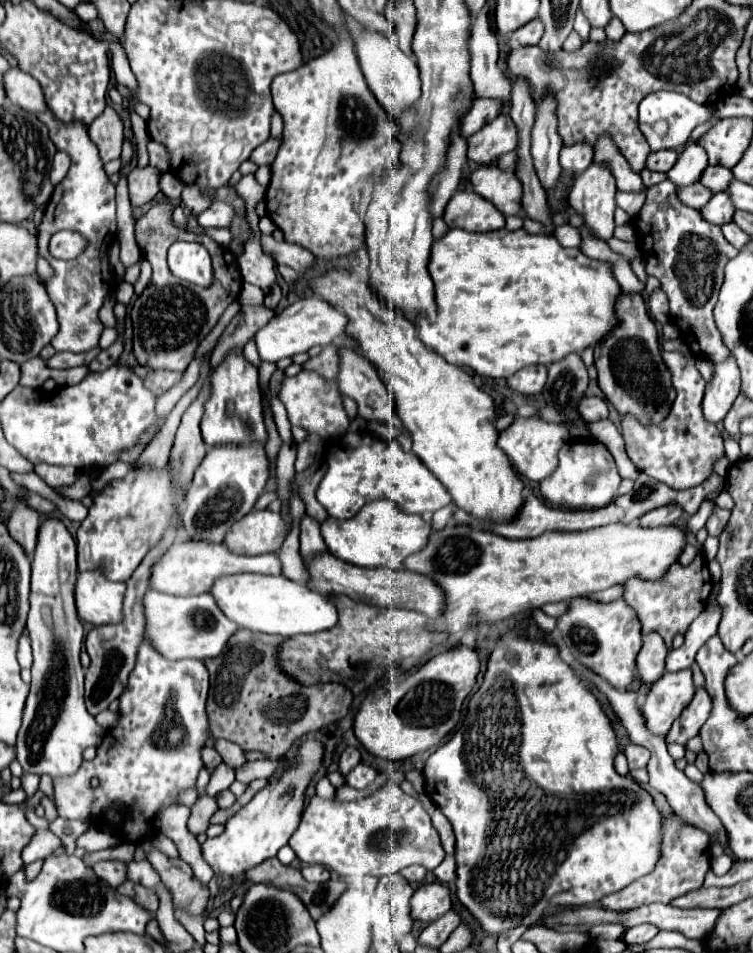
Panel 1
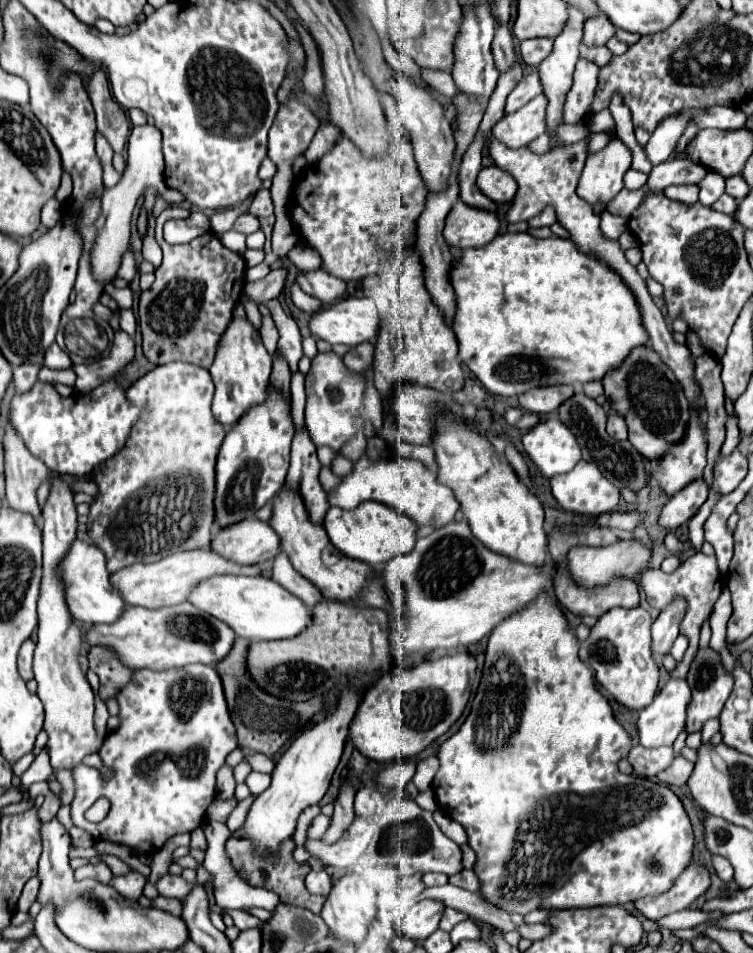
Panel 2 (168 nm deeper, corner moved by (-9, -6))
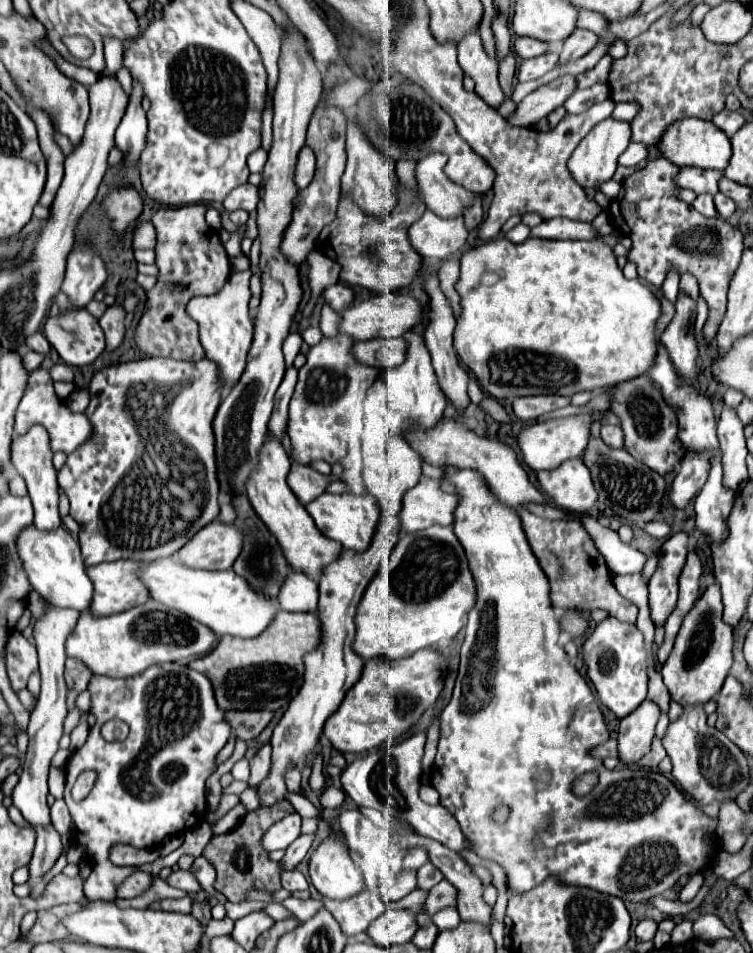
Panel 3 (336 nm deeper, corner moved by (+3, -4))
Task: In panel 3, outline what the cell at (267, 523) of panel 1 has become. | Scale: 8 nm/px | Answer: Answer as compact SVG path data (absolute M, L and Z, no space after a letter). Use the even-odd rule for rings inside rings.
M214 519L200 529L176 555L176 559L192 569L230 569L244 545L244 533L236 525Z

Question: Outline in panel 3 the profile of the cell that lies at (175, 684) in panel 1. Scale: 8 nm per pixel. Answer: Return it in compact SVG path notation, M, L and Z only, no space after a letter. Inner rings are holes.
M182 663L152 665L144 673L126 679L94 675L88 689L92 693L92 713L96 715L98 721L90 729L84 747L80 747L68 761L64 801L76 825L76 839L80 845L86 847L88 857L94 861L94 869L84 883L84 895L88 899L108 901L108 899L116 899L116 883L120 883L120 879L126 879L130 873L134 873L134 867L118 867L110 863L108 853L116 843L126 843L138 849L150 849L160 845L168 835L194 829L206 819L208 803L206 803L204 783L216 771L214 761L218 751L230 739L230 727L224 719L224 713L216 705L214 689L208 677L200 671L188 669ZM110 719L120 719L128 723L130 735L126 741L118 741L118 743L104 741L104 737L100 735L100 727ZM84 769L96 769L98 779L86 799L74 801L70 791L76 777Z

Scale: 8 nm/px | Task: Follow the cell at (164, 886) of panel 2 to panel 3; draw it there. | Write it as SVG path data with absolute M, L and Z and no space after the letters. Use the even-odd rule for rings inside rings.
M182 869L172 871L172 875L166 879L166 883L168 883L170 887L178 887L178 889L182 889L182 891L186 891L186 893L196 893L196 891L200 891L200 885L198 885L198 881L194 879L194 875L192 875L190 871L182 871Z

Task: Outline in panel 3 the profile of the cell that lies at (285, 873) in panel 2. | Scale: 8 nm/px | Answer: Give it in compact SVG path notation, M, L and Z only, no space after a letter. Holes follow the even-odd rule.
M276 803L276 807L266 807L266 809L256 809L250 811L242 817L238 827L226 835L214 835L210 843L204 849L204 857L210 861L218 873L216 877L216 891L224 893L228 901L240 903L244 899L246 889L264 889L264 891L278 891L280 889L280 875L282 875L282 865L272 861L268 857L268 851L262 847L262 835L280 819L286 815L294 813L294 807L290 803ZM210 847L216 847L210 857Z

